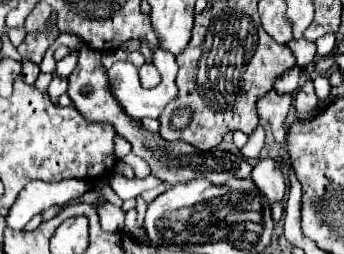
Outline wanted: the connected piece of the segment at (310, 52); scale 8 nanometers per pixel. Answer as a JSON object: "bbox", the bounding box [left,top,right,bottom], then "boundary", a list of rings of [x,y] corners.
{"bbox":[288,38,316,66],"boundary":[[[302,38],[302,40],[298,40],[298,42],[290,40],[288,46],[290,46],[292,52],[296,54],[298,66],[308,66],[310,62],[314,62],[314,58],[316,58],[316,44],[314,44],[314,42]]]}

